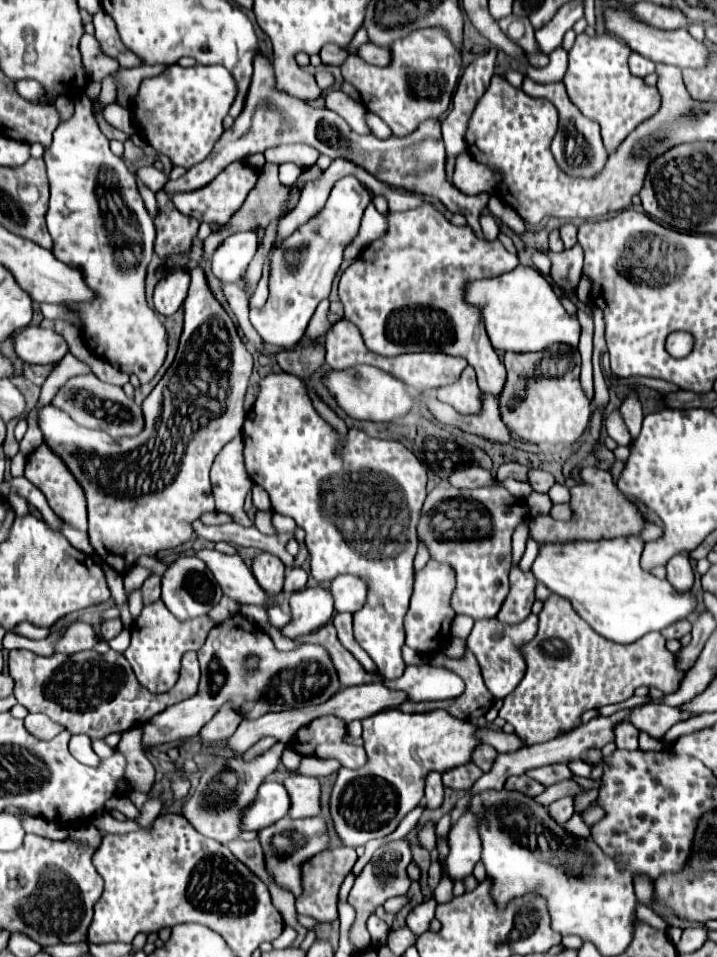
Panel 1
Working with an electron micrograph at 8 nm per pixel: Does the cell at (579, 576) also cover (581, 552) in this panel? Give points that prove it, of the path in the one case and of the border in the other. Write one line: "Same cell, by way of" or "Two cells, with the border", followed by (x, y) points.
Same cell, by way of (585, 564)

